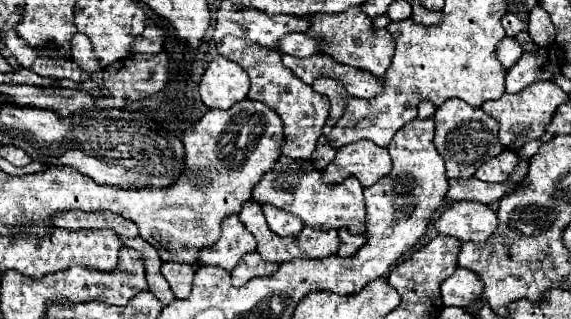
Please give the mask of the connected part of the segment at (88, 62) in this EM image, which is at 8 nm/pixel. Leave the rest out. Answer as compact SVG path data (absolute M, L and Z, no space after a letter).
M75 34L71 40L71 58L77 62L81 68L85 68L87 74L97 74L101 72L101 64L93 52L93 44L85 34Z

